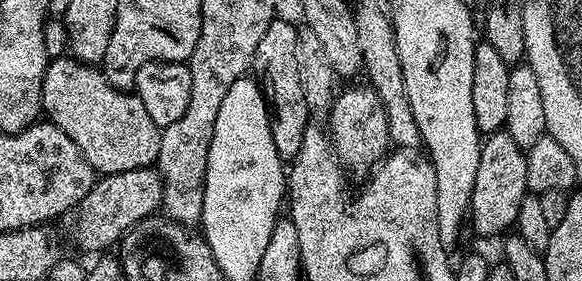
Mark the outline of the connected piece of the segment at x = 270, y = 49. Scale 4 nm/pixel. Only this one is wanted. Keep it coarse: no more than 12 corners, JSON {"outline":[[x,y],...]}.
{"outline":[[274,19],[255,47],[252,76],[285,163],[311,124],[296,24]]}

